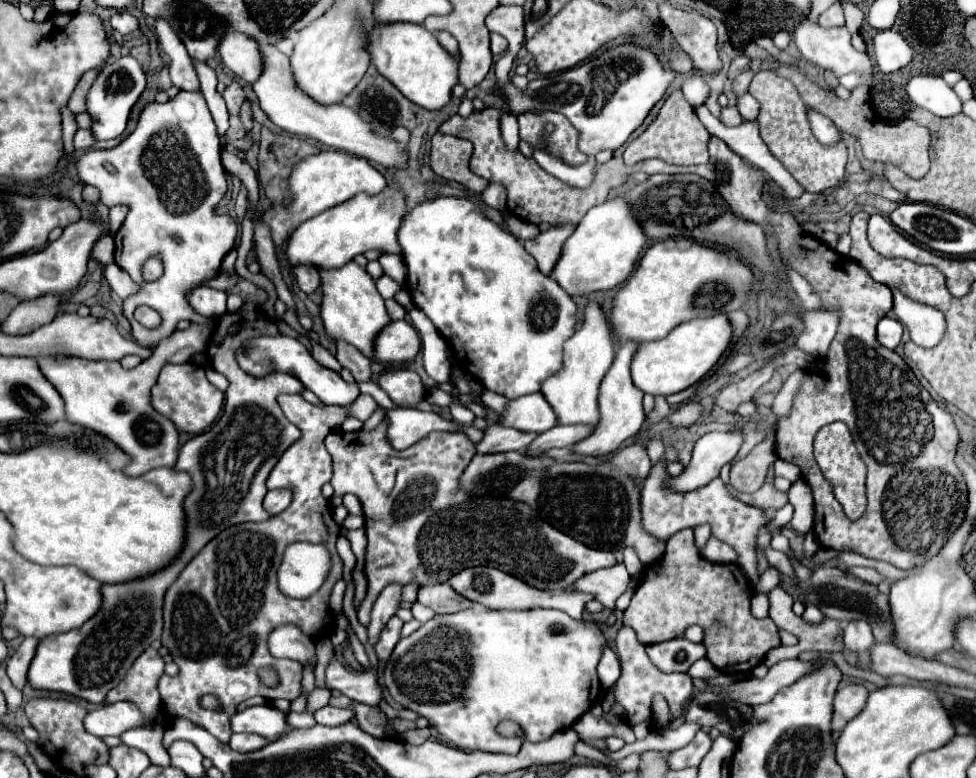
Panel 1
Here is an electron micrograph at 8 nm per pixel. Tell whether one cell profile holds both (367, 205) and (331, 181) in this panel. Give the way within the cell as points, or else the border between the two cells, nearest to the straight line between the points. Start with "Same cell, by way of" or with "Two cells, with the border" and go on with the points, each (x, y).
Two cells, with the border (289, 238), (291, 233), (302, 222), (334, 206), (339, 206), (342, 202), (347, 202), (356, 194), (379, 194), (389, 183)

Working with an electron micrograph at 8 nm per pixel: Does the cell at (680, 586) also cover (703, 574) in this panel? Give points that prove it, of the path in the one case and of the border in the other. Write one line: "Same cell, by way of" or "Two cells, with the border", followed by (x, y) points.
Same cell, by way of (697, 592)

